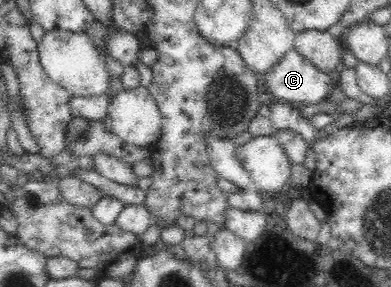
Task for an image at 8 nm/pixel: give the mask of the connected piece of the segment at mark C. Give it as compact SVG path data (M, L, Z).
M294 48L265 76L266 85L278 101L293 105L298 102L310 106L318 104L337 84L327 72L300 56Z

